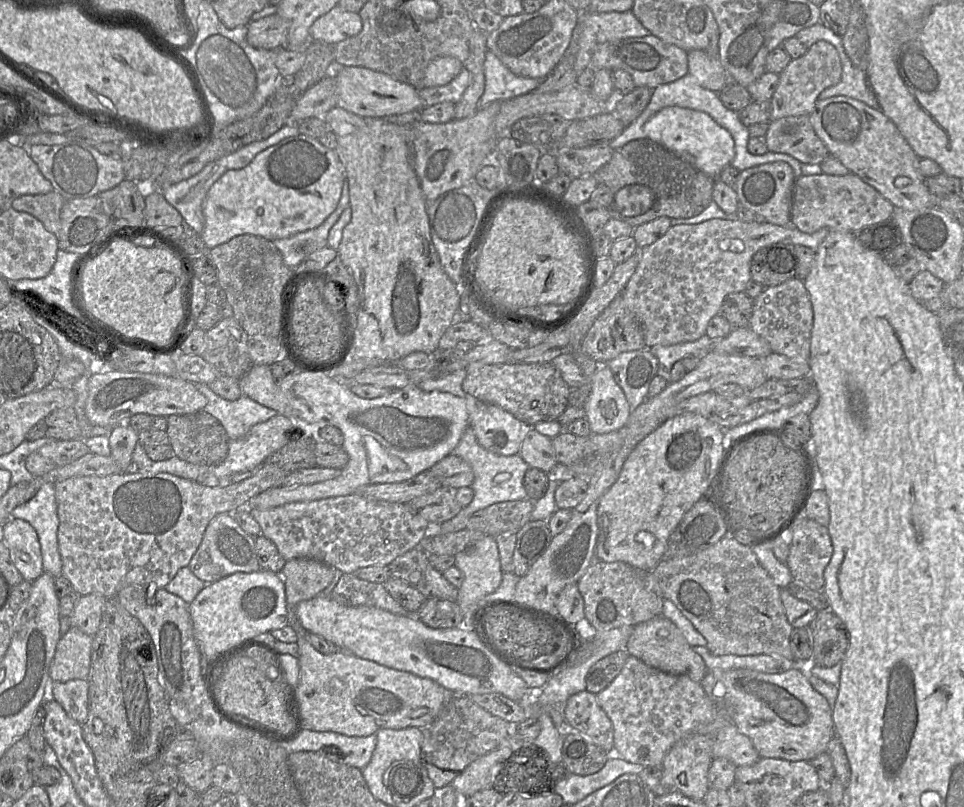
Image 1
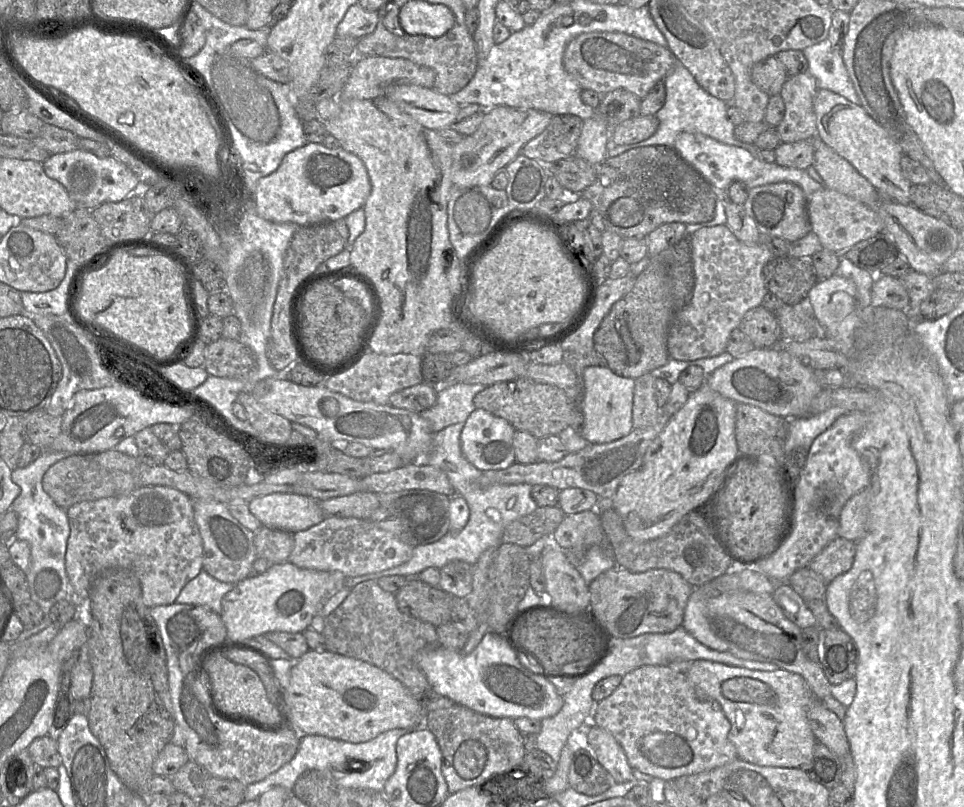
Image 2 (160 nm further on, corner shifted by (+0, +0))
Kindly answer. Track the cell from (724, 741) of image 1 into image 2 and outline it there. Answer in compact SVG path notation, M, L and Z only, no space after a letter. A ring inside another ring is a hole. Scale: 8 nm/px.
M645 665L622 676L616 690L595 703L591 724L614 736L631 768L664 781L701 773L738 759L728 738L731 725L720 705L698 699L688 678L668 666Z

